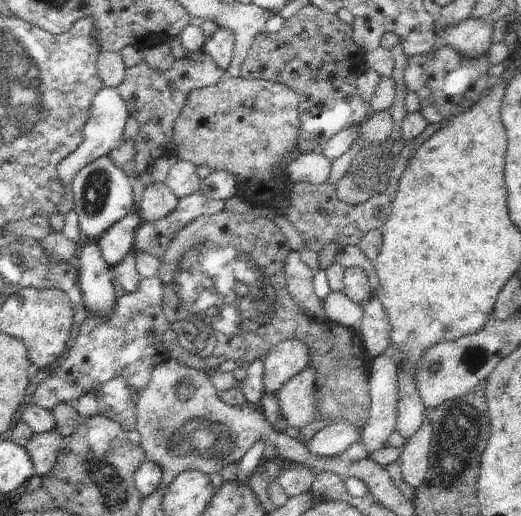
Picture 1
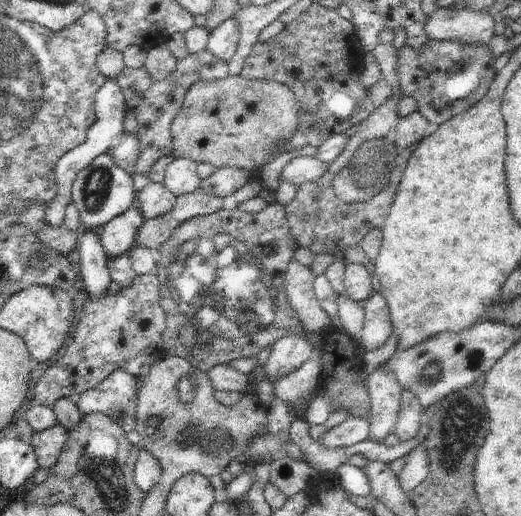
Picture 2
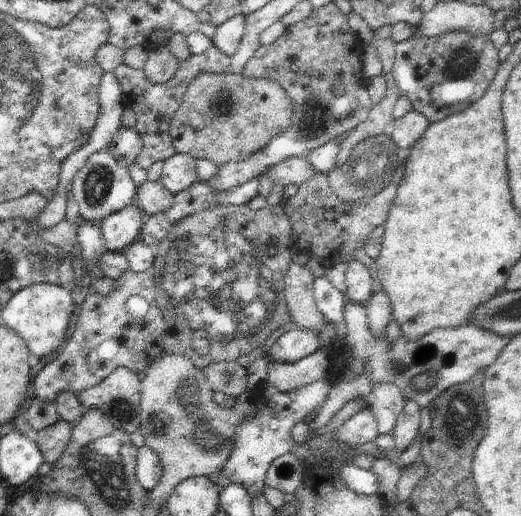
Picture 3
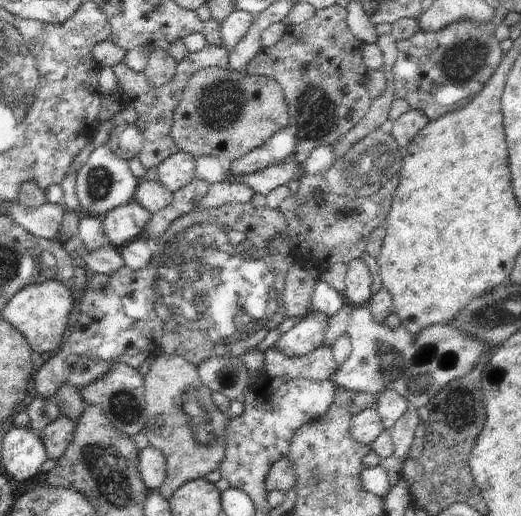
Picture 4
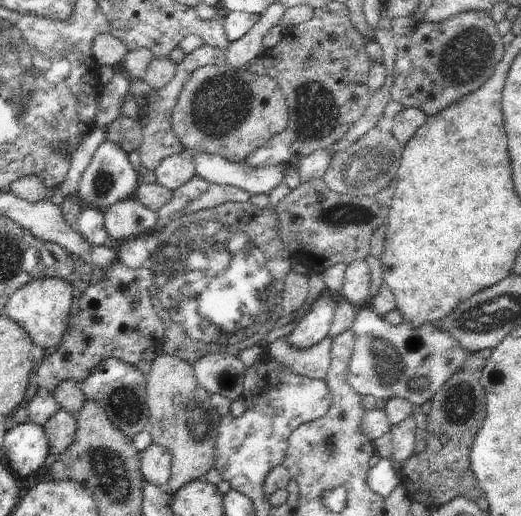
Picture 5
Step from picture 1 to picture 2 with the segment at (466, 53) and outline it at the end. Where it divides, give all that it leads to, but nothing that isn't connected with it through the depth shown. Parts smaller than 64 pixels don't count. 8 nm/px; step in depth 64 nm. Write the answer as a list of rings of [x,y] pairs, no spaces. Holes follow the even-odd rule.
[[[439,7],[432,13],[425,26],[426,34],[434,41],[458,41],[463,45],[489,46],[494,36],[494,17],[488,12],[474,12],[468,8]]]

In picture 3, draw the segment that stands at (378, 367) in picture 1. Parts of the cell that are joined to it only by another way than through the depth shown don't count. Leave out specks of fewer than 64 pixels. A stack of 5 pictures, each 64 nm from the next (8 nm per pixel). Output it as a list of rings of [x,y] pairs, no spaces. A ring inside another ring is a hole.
[[[391,382],[374,383],[369,399],[368,406],[376,417],[379,435],[392,433],[398,415],[405,405],[399,386]]]

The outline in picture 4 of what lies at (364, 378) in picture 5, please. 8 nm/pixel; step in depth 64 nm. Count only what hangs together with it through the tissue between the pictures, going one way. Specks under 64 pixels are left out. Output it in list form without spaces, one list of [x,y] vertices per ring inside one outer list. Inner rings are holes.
[[[366,305],[353,306],[349,314],[346,333],[351,340],[351,351],[343,365],[338,367],[333,374],[335,384],[338,387],[350,388],[353,391],[370,393],[374,396],[383,393],[386,389],[395,389],[400,396],[417,408],[427,406],[446,385],[470,374],[470,371],[479,364],[485,355],[491,358],[498,348],[496,345],[491,345],[489,342],[475,337],[475,334],[457,329],[452,324],[438,323],[425,328],[417,335],[410,334],[404,324],[401,324],[396,330],[392,330],[384,324],[375,323],[372,313]]]

